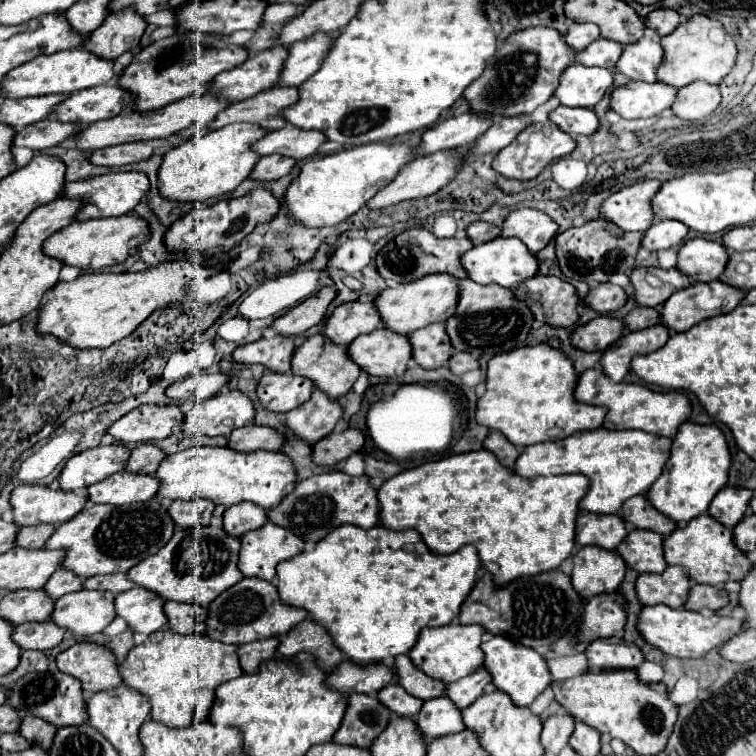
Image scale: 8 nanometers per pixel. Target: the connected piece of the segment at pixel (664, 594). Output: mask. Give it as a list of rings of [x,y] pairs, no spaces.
[[[668,566],[662,574],[640,574],[634,584],[640,604],[666,604],[670,608],[682,608],[688,592],[690,578],[680,566]]]

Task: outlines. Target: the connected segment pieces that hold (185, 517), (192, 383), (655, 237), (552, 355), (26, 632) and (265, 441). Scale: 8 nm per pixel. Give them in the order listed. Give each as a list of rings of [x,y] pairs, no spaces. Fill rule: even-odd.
[[[176,500],[170,504],[168,514],[172,516],[174,524],[180,528],[196,528],[196,526],[208,526],[214,512],[214,504],[210,500],[190,500],[182,502]]]
[[[190,374],[188,378],[170,384],[164,394],[172,402],[184,402],[188,398],[202,402],[222,392],[226,388],[226,382],[228,378],[222,374]]]
[[[658,220],[642,236],[642,248],[658,252],[664,248],[678,248],[688,234],[688,228],[676,220]]]
[[[548,344],[524,346],[496,354],[488,360],[486,392],[476,402],[476,422],[490,430],[498,430],[514,446],[560,440],[576,432],[600,428],[606,408],[576,402],[576,378],[572,362]]]
[[[46,620],[46,622],[36,622],[36,624],[14,626],[12,640],[22,650],[50,650],[62,642],[64,632],[66,632],[64,628]]]
[[[248,424],[244,428],[232,430],[226,444],[226,448],[232,448],[236,452],[254,452],[254,450],[276,452],[280,450],[280,446],[282,446],[282,436],[276,430],[256,424]]]

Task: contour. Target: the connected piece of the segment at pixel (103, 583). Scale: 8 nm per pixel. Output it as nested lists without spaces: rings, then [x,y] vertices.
[[[110,574],[110,576],[94,576],[94,578],[84,580],[84,588],[86,590],[108,590],[108,592],[118,594],[134,586],[126,580],[126,574]]]

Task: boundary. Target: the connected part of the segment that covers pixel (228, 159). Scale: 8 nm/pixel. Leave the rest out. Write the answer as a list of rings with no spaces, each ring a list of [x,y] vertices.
[[[230,124],[220,130],[210,130],[204,136],[190,138],[182,146],[170,148],[158,170],[160,194],[182,202],[208,200],[228,194],[250,176],[252,168],[260,160],[260,156],[252,152],[252,144],[264,138],[266,132],[266,128],[258,128],[256,124]]]

